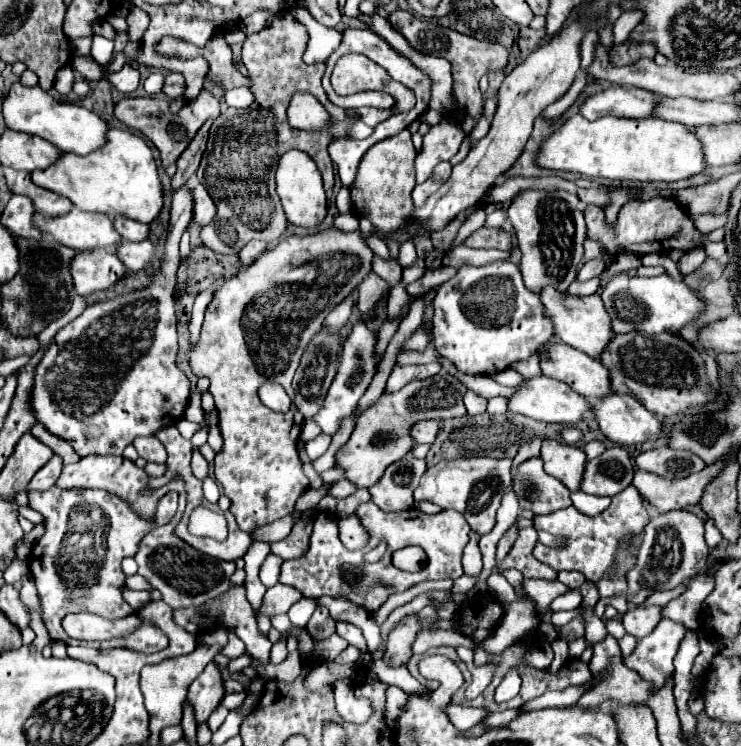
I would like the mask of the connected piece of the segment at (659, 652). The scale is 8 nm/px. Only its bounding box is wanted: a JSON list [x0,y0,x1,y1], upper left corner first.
[624,620,684,690]

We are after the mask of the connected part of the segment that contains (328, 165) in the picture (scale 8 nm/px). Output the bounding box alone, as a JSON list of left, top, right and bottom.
[198,12,348,254]

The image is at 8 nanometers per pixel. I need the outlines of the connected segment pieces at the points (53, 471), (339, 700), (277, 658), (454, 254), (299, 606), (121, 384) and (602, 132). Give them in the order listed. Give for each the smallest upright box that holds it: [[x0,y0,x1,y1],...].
[[28,454,64,490],[334,680,372,724],[270,636,288,664],[442,246,510,266],[288,598,318,628],[30,184,192,456],[538,114,706,182]]

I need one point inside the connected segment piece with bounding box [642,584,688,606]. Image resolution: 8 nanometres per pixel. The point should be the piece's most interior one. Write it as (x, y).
(660, 598)

